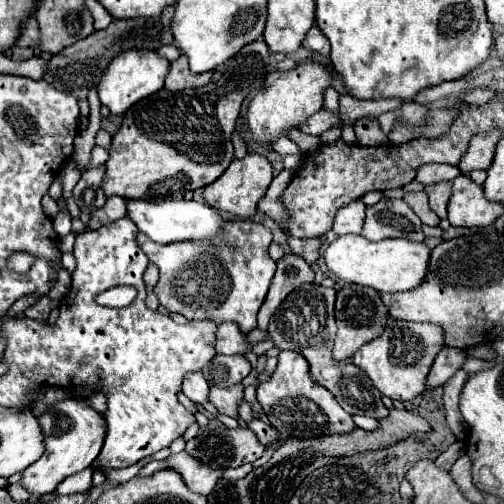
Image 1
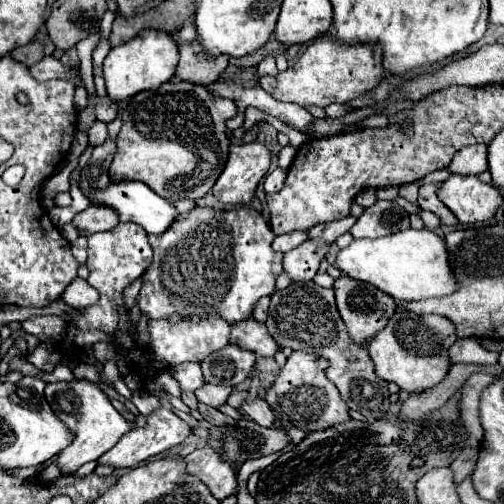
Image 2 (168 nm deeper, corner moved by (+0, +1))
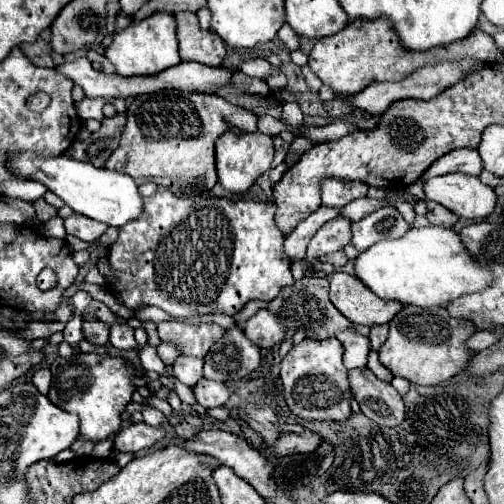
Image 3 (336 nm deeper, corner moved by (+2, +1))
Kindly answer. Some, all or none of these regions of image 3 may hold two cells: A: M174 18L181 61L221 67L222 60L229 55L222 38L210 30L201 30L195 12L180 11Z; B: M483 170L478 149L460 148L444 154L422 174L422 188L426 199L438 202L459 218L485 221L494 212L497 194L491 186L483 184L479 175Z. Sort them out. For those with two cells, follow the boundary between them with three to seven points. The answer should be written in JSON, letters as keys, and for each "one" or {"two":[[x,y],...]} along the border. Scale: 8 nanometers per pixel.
{"A":"one","B":{"two":[[478,177],[458,171],[424,177],[422,179]]}}

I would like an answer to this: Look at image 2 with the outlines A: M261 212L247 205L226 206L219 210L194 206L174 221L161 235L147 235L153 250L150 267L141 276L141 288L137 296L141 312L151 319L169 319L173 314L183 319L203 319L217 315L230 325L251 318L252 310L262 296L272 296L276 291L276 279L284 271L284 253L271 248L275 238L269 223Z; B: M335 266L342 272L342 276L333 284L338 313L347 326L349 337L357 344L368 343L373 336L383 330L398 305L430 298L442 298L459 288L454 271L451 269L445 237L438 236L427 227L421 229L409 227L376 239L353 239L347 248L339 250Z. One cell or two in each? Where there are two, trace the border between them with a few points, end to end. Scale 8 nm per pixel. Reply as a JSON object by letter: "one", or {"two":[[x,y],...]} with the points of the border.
{"A":"one","B":{"two":[[342,273],[345,272],[355,279],[370,283],[381,289],[398,304]]}}

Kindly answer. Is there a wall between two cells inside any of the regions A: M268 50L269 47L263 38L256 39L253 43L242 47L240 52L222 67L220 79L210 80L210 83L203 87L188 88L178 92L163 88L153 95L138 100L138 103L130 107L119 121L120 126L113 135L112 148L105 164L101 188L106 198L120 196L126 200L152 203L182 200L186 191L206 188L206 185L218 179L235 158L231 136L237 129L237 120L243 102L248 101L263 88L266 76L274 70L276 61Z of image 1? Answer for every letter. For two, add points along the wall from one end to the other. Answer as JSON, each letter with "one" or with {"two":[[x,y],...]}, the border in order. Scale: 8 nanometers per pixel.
{"A":"one"}

